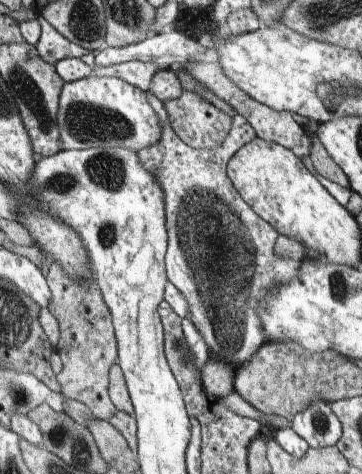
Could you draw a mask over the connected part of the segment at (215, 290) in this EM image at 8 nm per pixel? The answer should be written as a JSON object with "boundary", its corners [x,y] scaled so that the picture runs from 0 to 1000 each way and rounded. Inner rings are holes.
{"boundary":[[[412,192],[406,207],[445,259],[445,291],[423,308],[387,316],[384,342],[414,363],[448,397],[456,416],[456,477],[461,483],[461,532],[456,565],[461,589],[500,614],[525,646],[522,669],[547,698],[566,711],[583,749],[649,772],[682,764],[693,749],[735,722],[721,669],[710,658],[715,639],[746,612],[768,601],[798,599],[823,580],[831,557],[818,551],[768,546],[757,519],[771,492],[682,430],[649,401],[627,371],[633,335],[685,300],[710,289],[691,257],[663,241],[644,257],[619,302],[597,314],[544,316],[514,306],[481,281],[453,215]]]}

